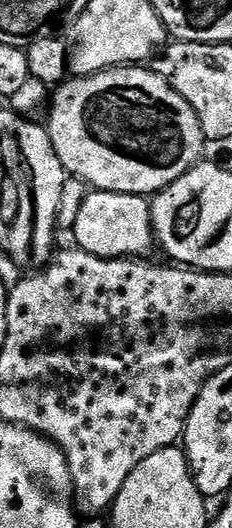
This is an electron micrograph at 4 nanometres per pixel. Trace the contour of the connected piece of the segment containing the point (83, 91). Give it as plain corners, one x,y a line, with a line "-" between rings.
148,66
112,67
107,71
96,72
91,76
65,79
64,83
51,93
47,116
46,127
50,134
52,149
56,151
56,157
62,162
65,173
69,177
83,180
85,185
102,192
121,192
122,194
151,198
164,188
170,187
178,178
182,178
182,174
186,174
195,164
201,163
203,156
200,155
203,154
204,147
206,147
202,126
198,122
198,114
194,114
190,102
186,102
186,98
182,98
182,94
175,92
158,73

